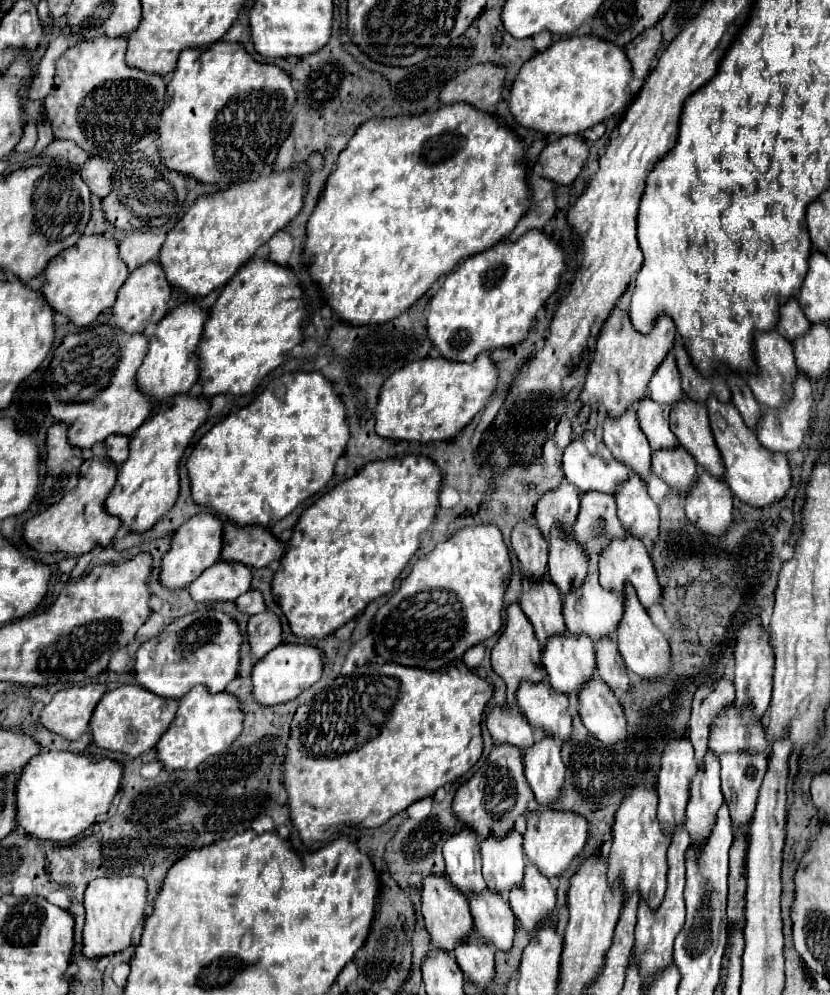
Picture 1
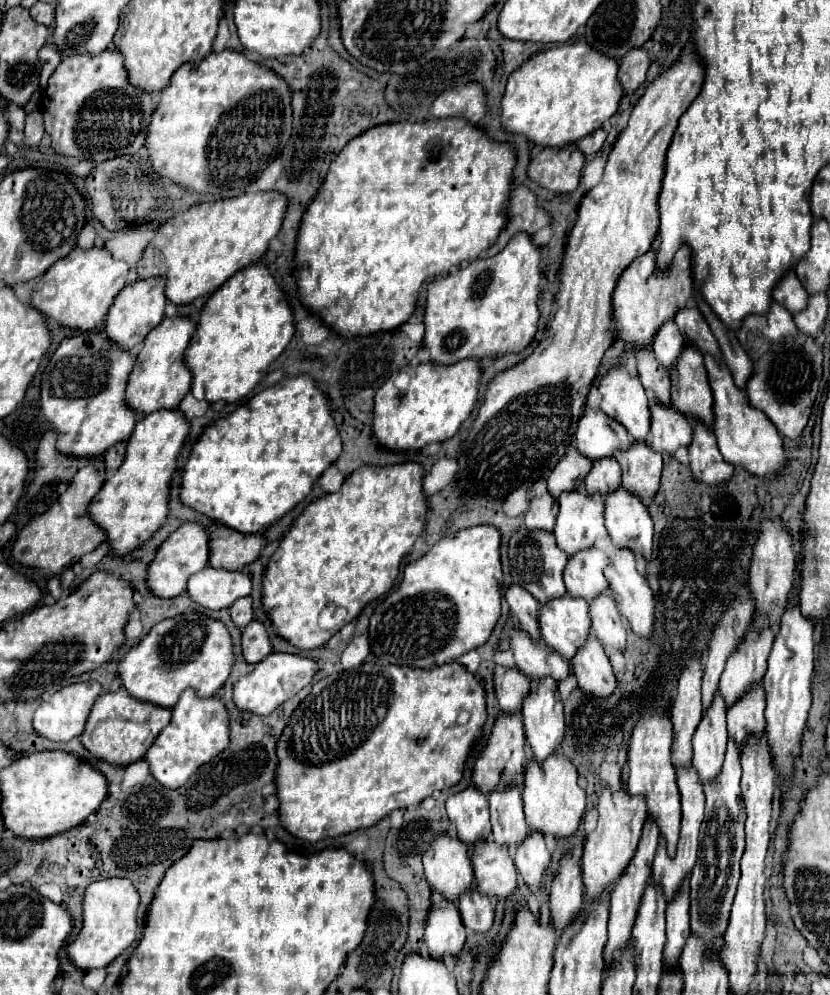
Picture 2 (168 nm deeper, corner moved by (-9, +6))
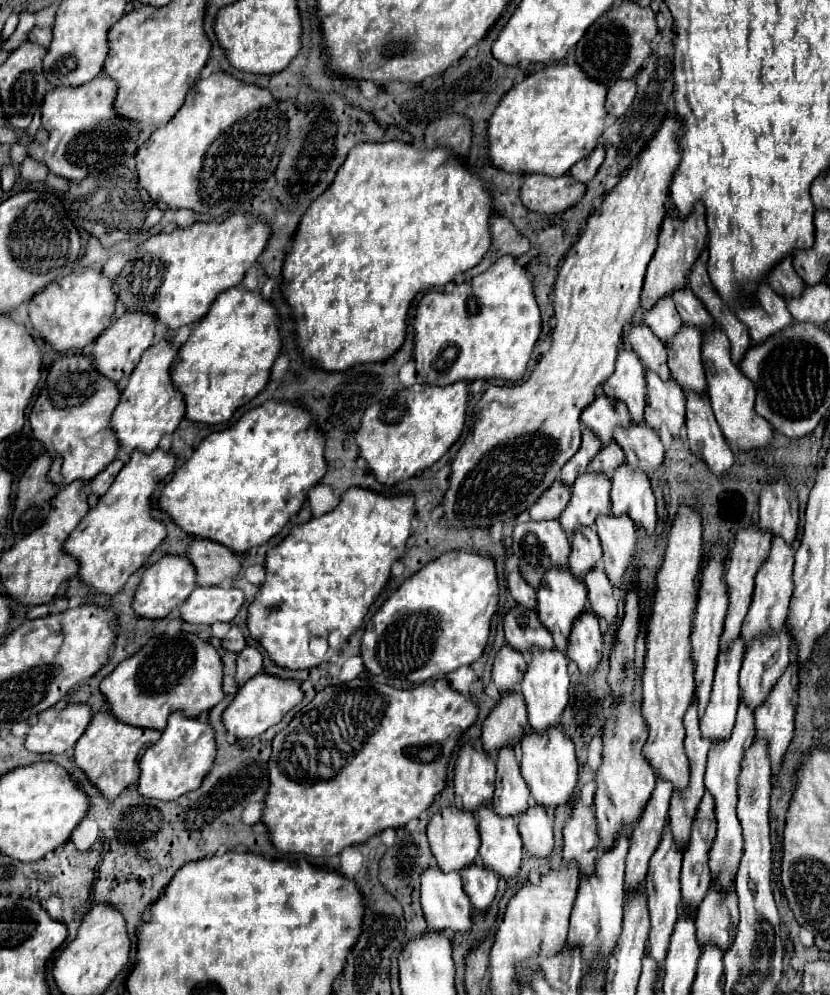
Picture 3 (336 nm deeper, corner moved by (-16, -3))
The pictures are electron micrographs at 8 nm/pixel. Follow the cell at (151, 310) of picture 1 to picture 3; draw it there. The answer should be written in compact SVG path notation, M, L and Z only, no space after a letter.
M126 311L96 339L94 349L90 353L90 357L96 361L96 369L100 369L100 373L122 385L132 373L132 369L138 365L142 353L154 343L154 331L156 331L156 317L152 317L152 313Z

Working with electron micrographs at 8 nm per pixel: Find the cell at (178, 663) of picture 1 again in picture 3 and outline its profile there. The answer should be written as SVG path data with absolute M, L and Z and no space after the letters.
M180 633L176 637L162 635L150 639L100 683L100 691L106 695L110 711L120 721L162 731L174 711L184 711L194 717L208 713L224 697L222 679L222 659L216 647L196 633Z

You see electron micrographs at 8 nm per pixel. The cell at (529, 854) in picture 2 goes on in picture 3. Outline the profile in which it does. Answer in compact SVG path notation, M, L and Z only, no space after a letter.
M528 809L524 817L518 821L518 831L524 843L524 851L530 857L546 861L554 849L554 835L552 835L552 819L544 809Z

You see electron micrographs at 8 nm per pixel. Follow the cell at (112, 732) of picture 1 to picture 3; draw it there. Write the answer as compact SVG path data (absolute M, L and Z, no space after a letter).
M100 711L92 717L86 733L78 739L74 759L80 769L84 769L94 785L112 801L116 799L128 785L136 783L140 777L140 757L144 749L160 739L162 731L156 729L140 729L118 721L110 711Z

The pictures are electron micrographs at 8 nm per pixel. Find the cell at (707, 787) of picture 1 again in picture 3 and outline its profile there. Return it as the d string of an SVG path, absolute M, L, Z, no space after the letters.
M736 639L736 645L732 645L732 649L724 653L724 657L718 657L710 703L704 717L700 719L702 737L706 737L710 743L726 741L732 735L740 699L738 671L742 665L742 655L744 653L740 653L740 639Z

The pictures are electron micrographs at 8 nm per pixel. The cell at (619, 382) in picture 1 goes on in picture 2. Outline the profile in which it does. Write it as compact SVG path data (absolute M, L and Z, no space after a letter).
M659 236L645 256L639 256L619 278L619 284L613 294L613 316L615 326L619 328L617 340L625 342L625 350L637 350L645 344L651 344L653 334L661 324L671 320L679 308L685 308L687 300L693 296L693 276L691 276L691 248L681 246L675 252L675 258L669 266L657 268L657 248Z

